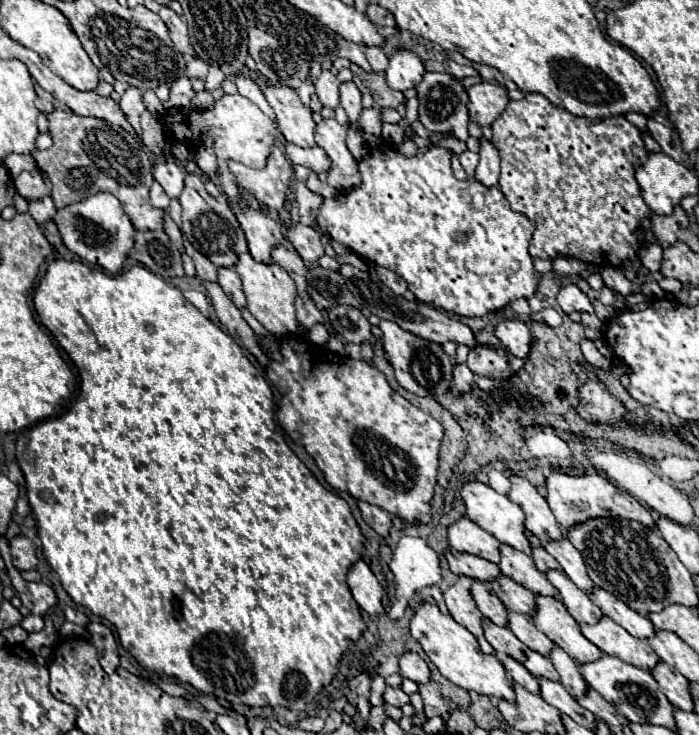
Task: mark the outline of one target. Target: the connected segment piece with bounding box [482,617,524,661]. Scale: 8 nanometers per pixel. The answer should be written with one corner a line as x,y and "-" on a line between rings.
482,619
482,629
484,629
484,637
486,641
494,647
496,653
500,655
510,655
514,659
524,661
524,643
508,629
508,627
500,627
494,625
490,619

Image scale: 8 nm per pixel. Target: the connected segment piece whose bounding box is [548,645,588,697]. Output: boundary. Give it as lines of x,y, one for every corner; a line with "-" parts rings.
558,645
552,647
552,651
548,653
548,659
552,661
552,665
556,667
558,675
560,675
560,683
564,685
564,689
576,697
576,695
584,695
584,691
588,689
586,681
582,679
580,671
578,671
578,665
572,661
572,657
560,649

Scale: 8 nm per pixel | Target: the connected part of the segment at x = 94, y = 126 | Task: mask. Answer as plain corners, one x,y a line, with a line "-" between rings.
50,109
48,123
54,145
48,151
34,151
32,155
52,183
50,197
58,209
66,207
68,203
78,203
88,195
106,191
118,197
124,213
138,231
162,229
164,211
154,209
148,201
148,189
154,181
152,159
148,157
140,139
104,119
80,117
70,109

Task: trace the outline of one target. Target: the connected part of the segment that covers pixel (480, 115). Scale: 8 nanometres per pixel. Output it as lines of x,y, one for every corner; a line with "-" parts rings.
480,83
468,89
470,95
470,103
468,103
468,111
470,111
470,119
474,123
478,123
480,127
484,125
492,125
492,121
508,107
510,97
508,91
502,85
492,85
492,83

